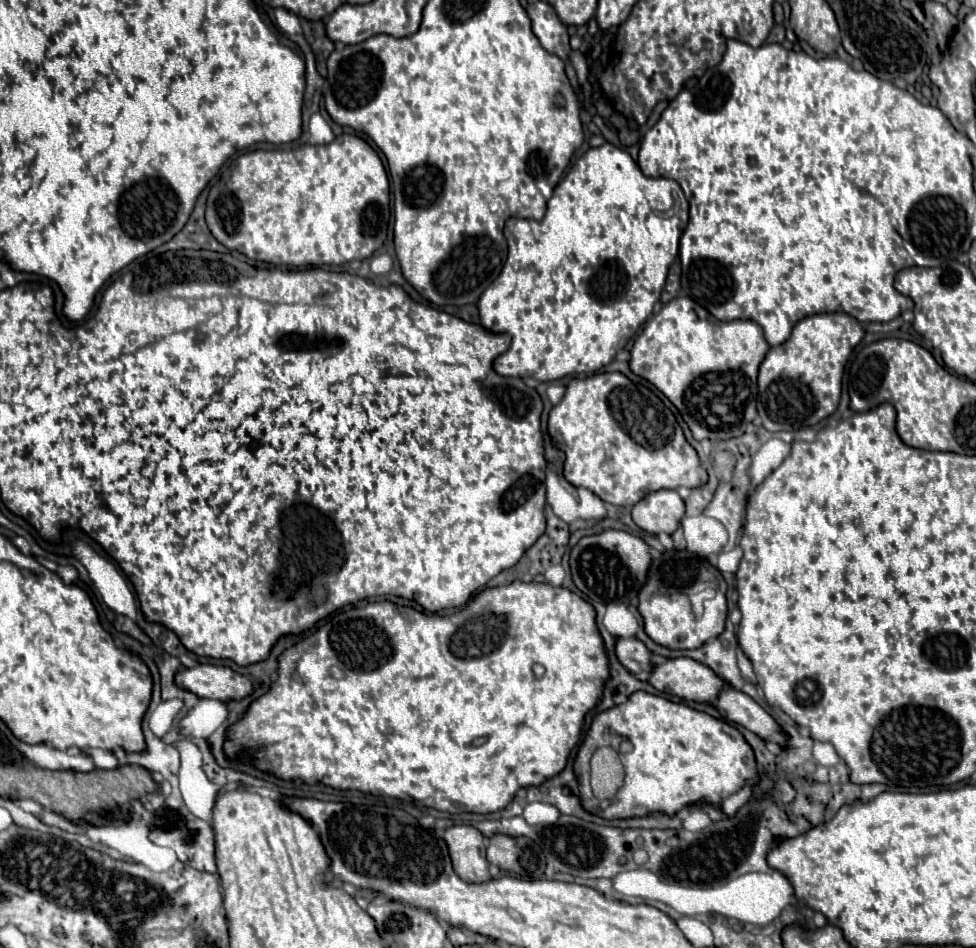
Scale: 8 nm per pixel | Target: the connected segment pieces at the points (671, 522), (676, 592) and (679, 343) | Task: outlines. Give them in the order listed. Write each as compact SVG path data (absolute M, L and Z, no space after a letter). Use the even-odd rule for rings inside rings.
M672 489L648 493L632 509L634 523L652 535L654 533L672 535L678 529L682 517L684 517L684 501Z
M672 549L652 555L646 583L638 593L638 611L644 619L646 635L668 649L696 649L704 641L718 637L724 631L726 621L726 583L722 573L704 557L688 553L686 549ZM704 589L714 589L716 597L708 601L708 611L696 617L690 605L690 595Z
M674 297L658 313L648 317L630 349L630 369L650 381L678 409L694 439L734 439L744 435L756 417L756 377L758 367L770 345L756 321L716 321L704 307L690 297Z

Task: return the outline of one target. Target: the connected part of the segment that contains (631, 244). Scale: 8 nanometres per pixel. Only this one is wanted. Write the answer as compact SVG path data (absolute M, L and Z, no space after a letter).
M604 143L602 147L588 149L568 171L568 175L554 187L554 195L548 201L548 211L542 219L542 223L526 223L526 219L512 217L506 221L504 235L508 239L508 259L498 275L496 281L482 293L478 299L478 311L480 311L480 325L490 333L506 333L510 337L510 347L506 353L496 357L494 371L508 377L534 377L536 381L556 381L566 375L576 373L592 373L602 367L606 367L614 355L626 347L626 343L636 335L640 325L646 321L646 317L652 313L654 303L660 299L668 267L678 255L678 241L682 231L686 229L689 220L689 203L676 181L672 179L648 179L640 175L640 167L637 162L622 149L614 147L612 143Z

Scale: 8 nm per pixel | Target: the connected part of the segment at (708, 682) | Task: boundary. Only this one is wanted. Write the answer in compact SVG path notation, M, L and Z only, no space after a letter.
M688 657L656 663L650 671L648 683L668 695L710 703L716 701L718 691L724 687L724 681L710 667Z

